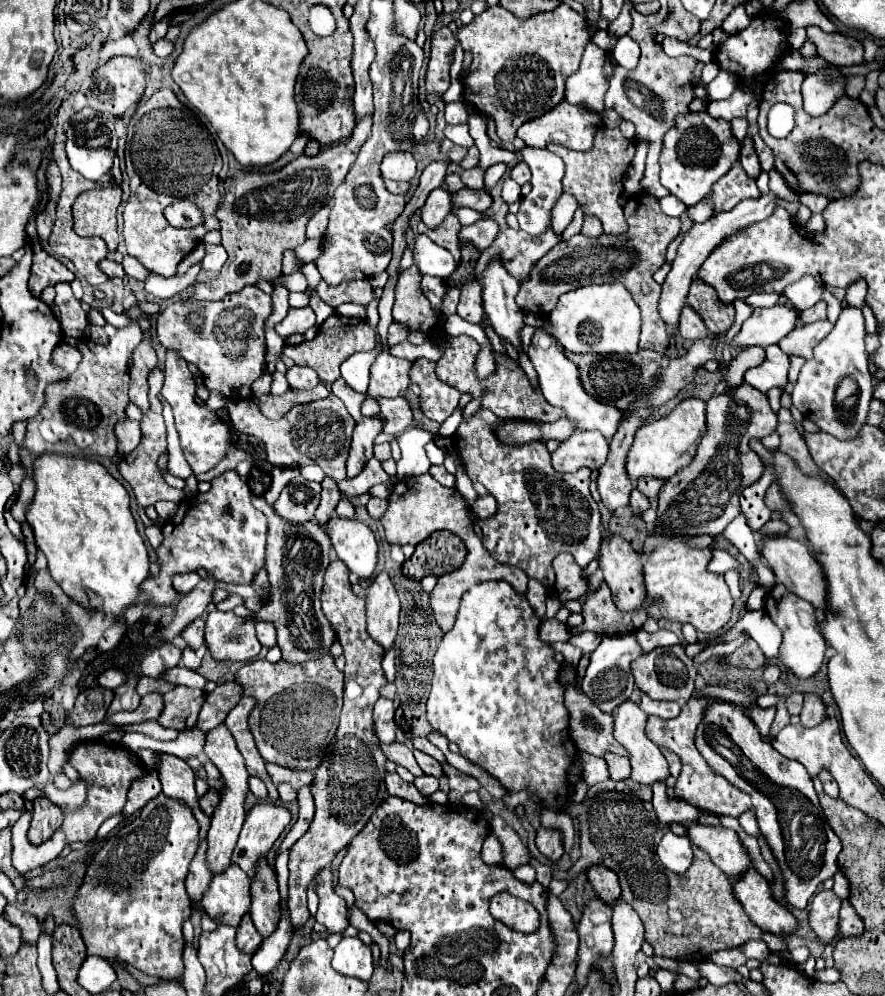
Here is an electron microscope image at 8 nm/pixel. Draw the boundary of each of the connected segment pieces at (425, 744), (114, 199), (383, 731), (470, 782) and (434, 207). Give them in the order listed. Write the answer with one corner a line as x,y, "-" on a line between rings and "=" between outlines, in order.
412,736
412,744
414,744
416,750
430,754
430,756
436,758
438,762
446,762
446,760
444,760
444,754
442,754
434,744
430,744
428,738
424,738
424,736
=
108,172
104,176
104,186
100,188
92,188
86,190
84,194
80,194
74,202
74,230
78,236
100,236
106,244
108,250
116,250
118,248
118,234
116,234
116,208
120,204
120,196
122,196
122,186
114,180
112,172
=
380,698
374,706
374,722
376,722
376,734
380,742
394,742
396,740
396,718
394,718
394,704
392,700
=
442,764
442,768
444,768
444,774
446,774
448,780
450,780
450,792
448,792
448,802
450,802
450,804
460,804
460,800
462,800
462,796
464,796
466,792
472,792
472,790
478,790
478,788
480,788
480,784
478,784
476,778
462,774
462,772
456,770
454,766
=
436,188
428,194
426,204
420,208
420,218
426,226
434,226
440,224
440,220
444,220
444,216
452,210
450,204
450,194
444,188

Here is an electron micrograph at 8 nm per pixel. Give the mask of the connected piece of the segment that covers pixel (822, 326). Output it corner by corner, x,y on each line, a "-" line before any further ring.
828,320
796,326
788,336
784,336
778,342
778,346
788,356
808,358
808,356
812,356
812,350
830,334
830,330
832,330
832,324

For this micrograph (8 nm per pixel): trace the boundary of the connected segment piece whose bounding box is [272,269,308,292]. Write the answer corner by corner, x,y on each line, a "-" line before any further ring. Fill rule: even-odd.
298,269
296,272
287,277
279,276
275,281
272,282
274,286
279,283
287,286
290,292
305,292
308,288
306,277
302,273
301,269

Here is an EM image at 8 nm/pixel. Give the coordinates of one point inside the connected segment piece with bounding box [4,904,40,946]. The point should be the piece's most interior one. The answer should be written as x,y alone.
26,922

